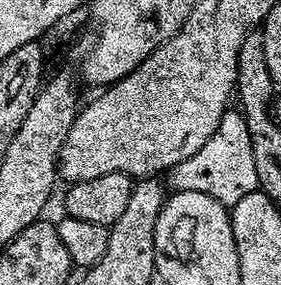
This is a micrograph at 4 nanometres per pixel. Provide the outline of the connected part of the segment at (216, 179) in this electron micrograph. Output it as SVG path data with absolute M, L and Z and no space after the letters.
M228 108L220 118L220 126L213 132L212 137L191 157L178 163L167 171L166 178L173 191L183 192L193 190L197 193L208 194L227 208L240 202L245 195L259 189L256 162L253 159L251 134L248 133L247 123L239 109Z

